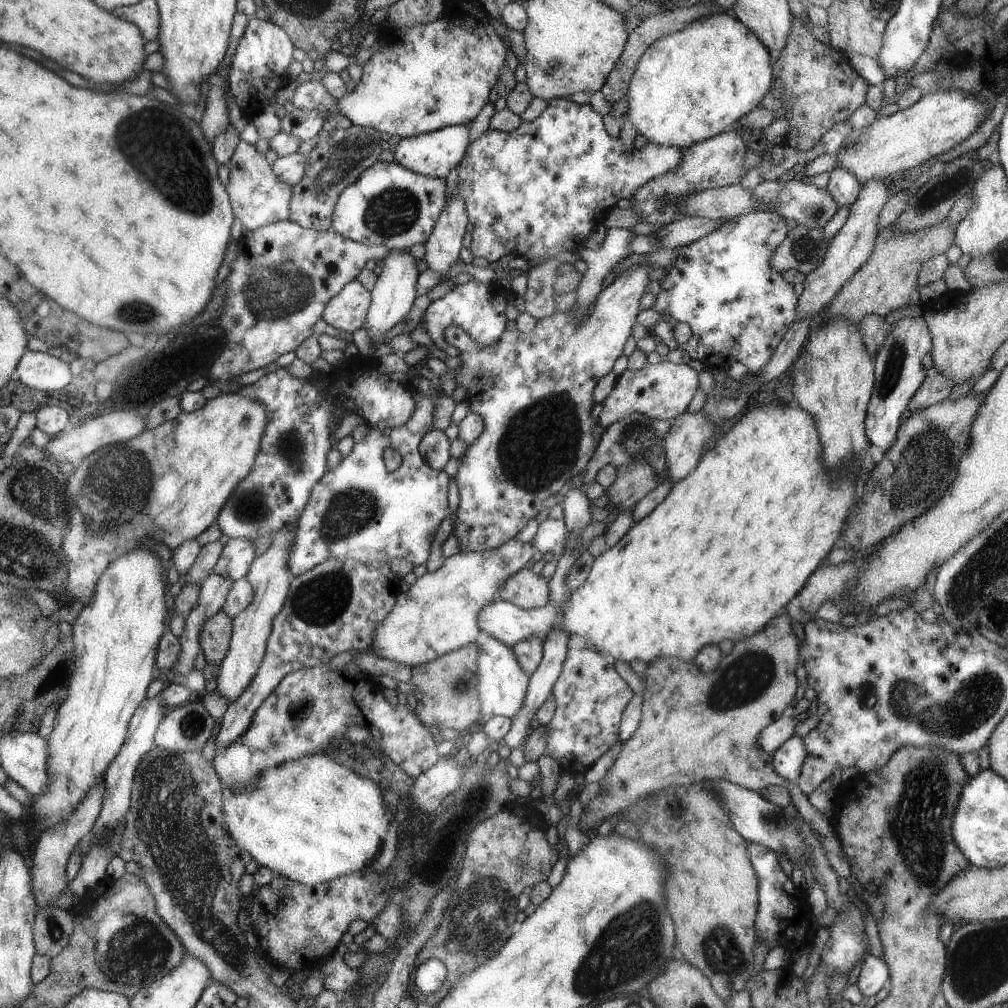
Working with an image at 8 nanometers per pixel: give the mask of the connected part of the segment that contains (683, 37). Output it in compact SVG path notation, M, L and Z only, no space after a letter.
M730 10L714 12L688 22L682 30L658 38L639 58L630 79L626 94L628 111L625 120L630 120L638 134L648 142L660 146L676 146L684 149L724 133L752 109L755 109L768 94L775 81L775 62L768 46L744 26Z

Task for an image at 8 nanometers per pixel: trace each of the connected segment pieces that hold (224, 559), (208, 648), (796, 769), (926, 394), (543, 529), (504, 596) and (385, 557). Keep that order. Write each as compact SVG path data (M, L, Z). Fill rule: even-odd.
M243 537L232 538L223 549L213 573L239 580L246 577L256 558L254 542Z
M220 609L216 616L206 620L200 630L200 648L205 660L212 666L219 666L228 654L230 639L232 636L232 620L226 612Z
M793 734L774 752L776 774L790 782L796 783L800 778L802 764L806 758L805 740Z
M933 363L927 370L926 380L920 385L915 396L911 398L908 410L913 413L942 402L952 392L952 387L955 384L954 380L942 374Z
M550 517L539 525L536 535L531 541L536 550L546 554L554 554L556 559L560 558L566 550L566 544L570 540L567 523Z
M524 567L500 588L496 599L512 602L524 609L535 609L546 606L550 600L550 581L543 577L536 568Z
M413 386L412 389L412 398L416 400L416 410L412 412L412 416L408 418L408 422L404 422L402 426L396 426L396 428L384 428L384 430L380 430L380 428L372 428L368 431L368 434L362 438L362 440L357 440L356 444L354 444L354 448L352 448L352 452L343 458L342 462L336 466L336 468L332 468L332 470L326 470L326 474L316 483L316 486L312 488L311 500L308 501L307 508L304 509L302 516L300 516L298 521L298 532L296 532L296 541L292 544L292 548L290 548L290 557L288 558L289 566L288 570L290 570L290 574L292 577L298 576L299 574L308 572L309 570L314 569L314 566L319 565L324 562L324 560L328 560L328 558L336 558L340 560L348 560L348 558L352 558L354 560L358 560L358 562L372 563L372 562L380 562L380 564L394 562L394 560L398 560L398 558L404 558L404 560L408 560L410 564L414 564L414 566L419 564L424 564L426 560L428 560L428 556L430 556L430 546L432 546L432 536L434 536L434 530L437 530L440 523L448 516L448 483L450 482L451 477L445 471L440 471L433 469L428 466L428 463L424 462L423 455L420 454L418 446L420 442L423 440L423 437L426 436L430 430L432 430L432 424L434 424L434 411L436 410L436 405L431 398L424 395L420 389L414 389L416 386ZM386 448L392 448L394 452L398 452L400 456L402 456L402 464L393 471L386 470L384 457L384 450Z

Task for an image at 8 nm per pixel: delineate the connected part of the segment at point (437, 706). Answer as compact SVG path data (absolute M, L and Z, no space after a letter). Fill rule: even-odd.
M472 642L451 650L428 664L411 668L412 678L409 683L414 686L417 698L414 712L426 727L436 726L439 730L452 729L466 733L470 724L483 716L476 690L478 653L475 642Z

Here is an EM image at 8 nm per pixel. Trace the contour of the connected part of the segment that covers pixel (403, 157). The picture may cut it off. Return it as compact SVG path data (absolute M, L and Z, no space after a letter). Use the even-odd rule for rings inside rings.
M450 125L419 135L402 137L394 148L394 156L395 161L408 170L429 177L446 178L447 174L463 161L466 152L470 149L470 144L469 125Z

